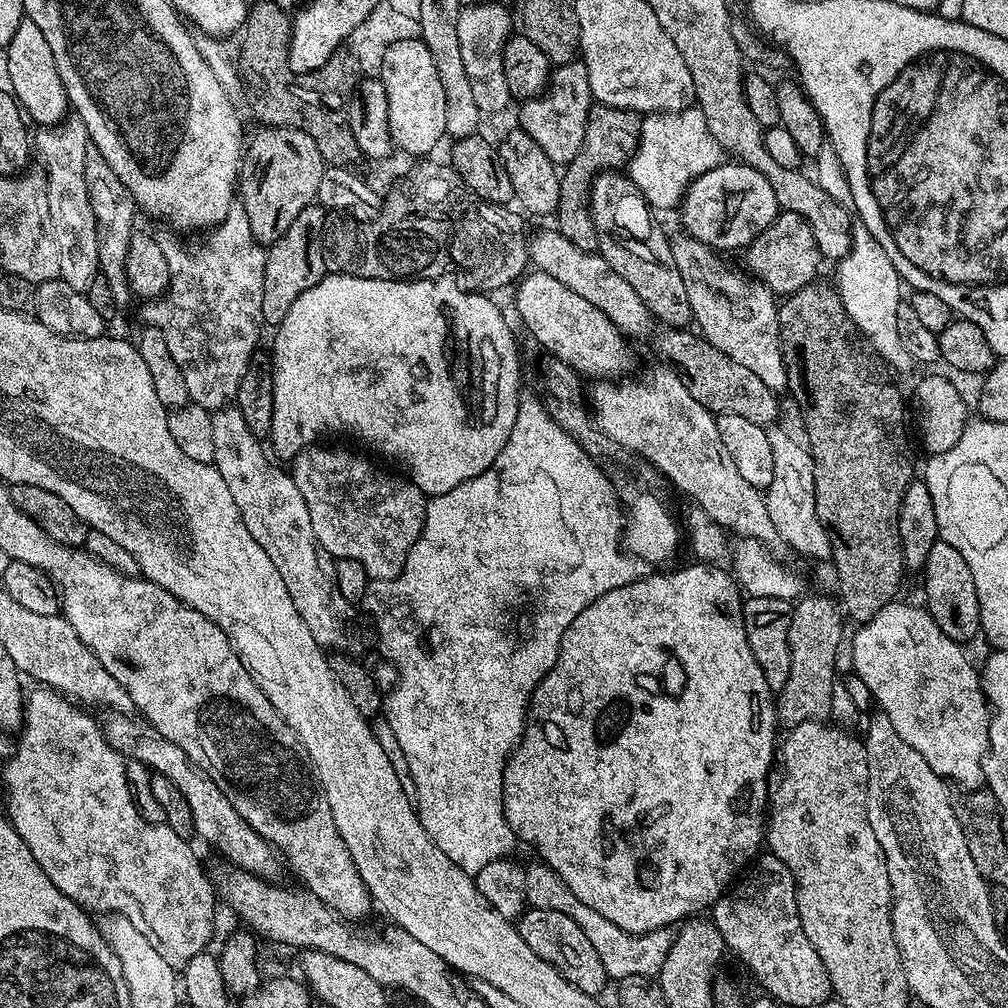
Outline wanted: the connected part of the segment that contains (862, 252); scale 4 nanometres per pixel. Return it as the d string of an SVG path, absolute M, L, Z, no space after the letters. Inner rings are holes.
M862 226L853 227L852 250L845 259L839 261L837 268L840 269L836 272L834 284L855 331L865 341L868 339L878 351L885 352L890 363L905 363L902 338L898 338L898 306L902 303L902 281L898 270L894 270L894 262L885 258L882 246L876 243L870 230Z

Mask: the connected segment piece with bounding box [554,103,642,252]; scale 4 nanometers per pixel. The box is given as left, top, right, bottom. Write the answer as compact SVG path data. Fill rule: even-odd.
M593 103L582 146L560 177L561 198L554 215L555 227L566 238L570 238L570 242L574 242L578 250L594 252L600 247L592 217L592 182L599 173L623 169L632 159L632 154L640 143L641 123L641 117L637 113Z

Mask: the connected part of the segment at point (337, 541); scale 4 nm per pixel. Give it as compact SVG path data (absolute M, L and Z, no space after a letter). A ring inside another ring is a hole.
M320 447L305 448L290 464L294 482L298 490L302 490L302 498L306 498L306 510L310 510L310 522L318 542L336 560L353 559L360 562L372 580L395 580L424 529L424 515L428 509L424 492L403 475L395 476L356 452Z

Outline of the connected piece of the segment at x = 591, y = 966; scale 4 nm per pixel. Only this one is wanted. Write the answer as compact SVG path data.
M529 907L520 915L518 927L522 934L522 942L526 942L526 946L534 950L534 954L538 954L538 958L554 965L566 979L574 986L578 986L578 990L582 990L587 996L599 997L600 991L606 986L609 987L610 981L602 966L602 958L598 958L590 938L582 934L582 926L578 926L574 918L554 909Z

